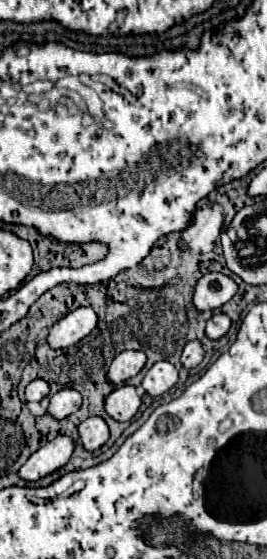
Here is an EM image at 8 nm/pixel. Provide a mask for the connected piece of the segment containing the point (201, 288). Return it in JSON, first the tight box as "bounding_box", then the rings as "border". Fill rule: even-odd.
{"bounding_box":[193,273,239,311],"border":[[[207,273],[195,285],[193,303],[199,311],[207,311],[207,309],[213,311],[225,305],[237,293],[237,289],[239,287],[231,277],[223,273]]]}

